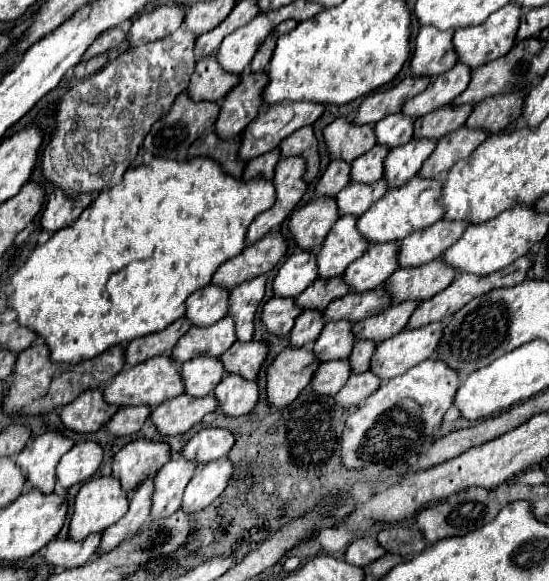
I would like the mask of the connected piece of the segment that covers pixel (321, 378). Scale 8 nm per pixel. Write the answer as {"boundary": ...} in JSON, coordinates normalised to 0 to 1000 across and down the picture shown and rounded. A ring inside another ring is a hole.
{"boundary":[[[634,618],[587,625],[565,656],[565,670],[583,680],[612,680],[638,645],[641,645],[641,635],[634,628]]]}

